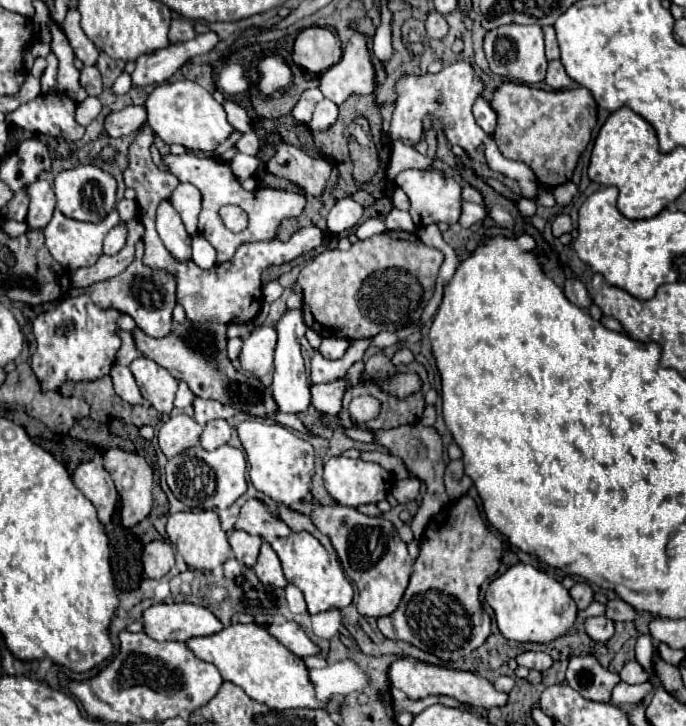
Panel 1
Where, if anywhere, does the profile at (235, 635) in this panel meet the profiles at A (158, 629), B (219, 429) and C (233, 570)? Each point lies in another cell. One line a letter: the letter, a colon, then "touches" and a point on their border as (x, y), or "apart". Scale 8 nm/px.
A: touches (206, 635)
B: apart
C: apart

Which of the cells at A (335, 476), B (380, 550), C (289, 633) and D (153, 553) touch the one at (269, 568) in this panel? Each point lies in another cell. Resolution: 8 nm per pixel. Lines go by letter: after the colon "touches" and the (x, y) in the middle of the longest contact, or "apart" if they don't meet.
A: apart
B: apart
C: apart
D: apart

